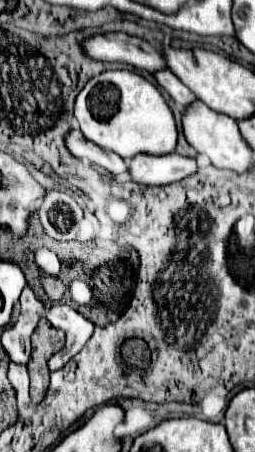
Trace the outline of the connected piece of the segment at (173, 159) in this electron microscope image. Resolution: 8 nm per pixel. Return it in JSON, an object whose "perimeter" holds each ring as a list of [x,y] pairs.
{"perimeter":[[[177,152],[169,156],[135,156],[131,160],[131,178],[147,186],[165,186],[197,172],[197,160]]]}

